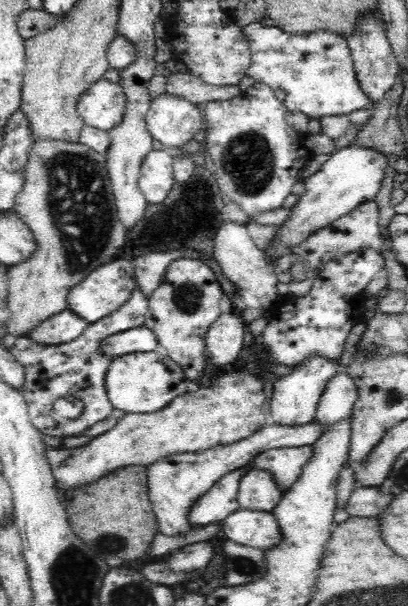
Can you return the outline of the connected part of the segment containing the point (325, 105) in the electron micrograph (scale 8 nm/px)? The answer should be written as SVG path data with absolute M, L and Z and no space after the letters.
M261 22L244 26L242 32L251 52L247 75L282 95L287 111L319 120L374 108L358 84L348 41L340 34L318 30L294 35L278 27L266 27Z

